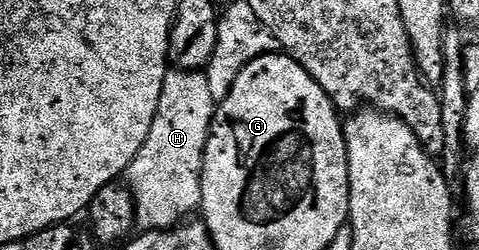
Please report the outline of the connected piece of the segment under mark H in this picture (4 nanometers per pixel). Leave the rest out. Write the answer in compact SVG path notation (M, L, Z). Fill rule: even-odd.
M172 68L161 87L161 101L157 103L157 115L153 115L153 127L137 151L133 163L125 174L125 184L135 200L135 220L143 231L174 229L176 225L186 222L191 212L201 206L201 171L205 143L211 134L211 121L215 118L217 102L209 91L209 79L206 72L190 73L184 69Z

